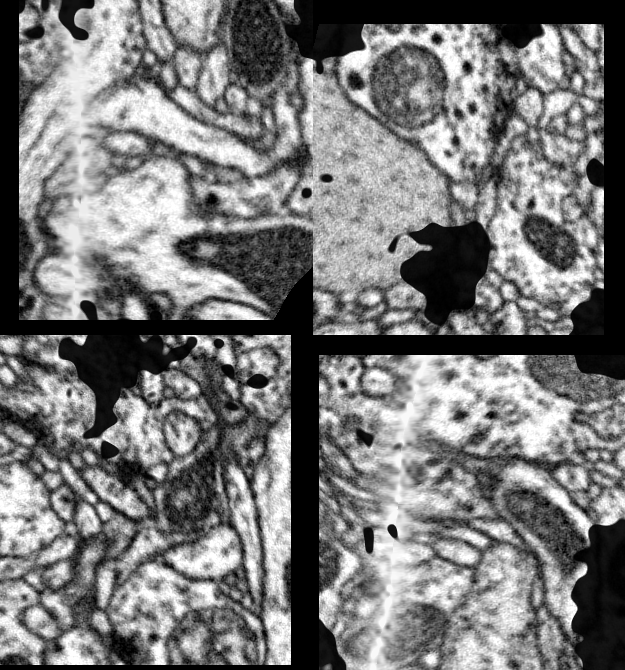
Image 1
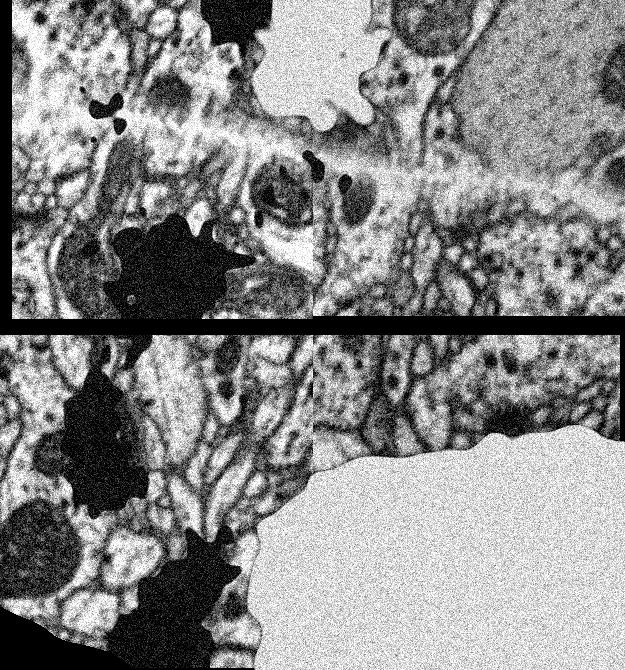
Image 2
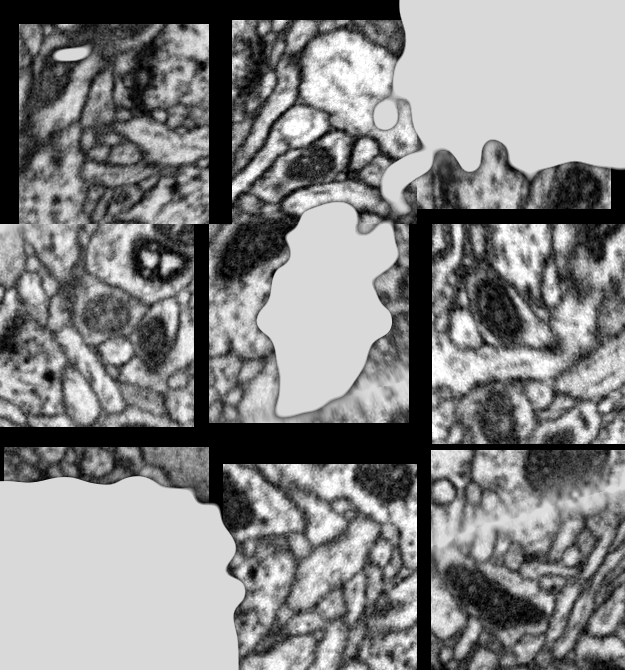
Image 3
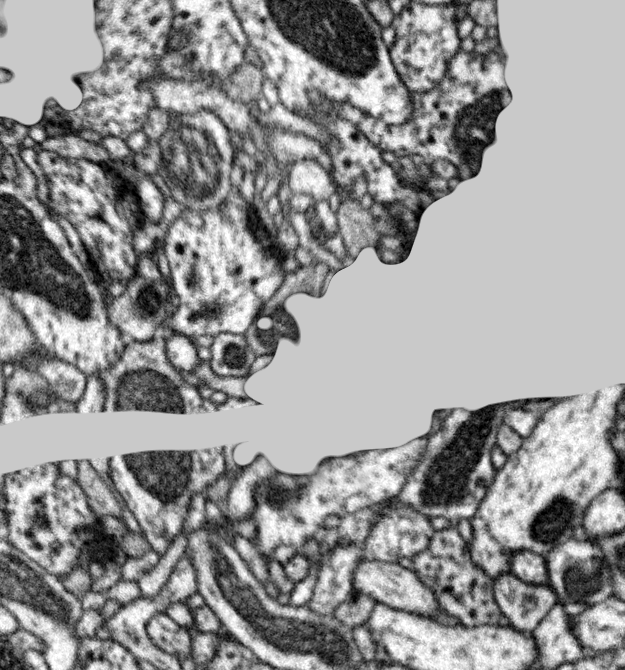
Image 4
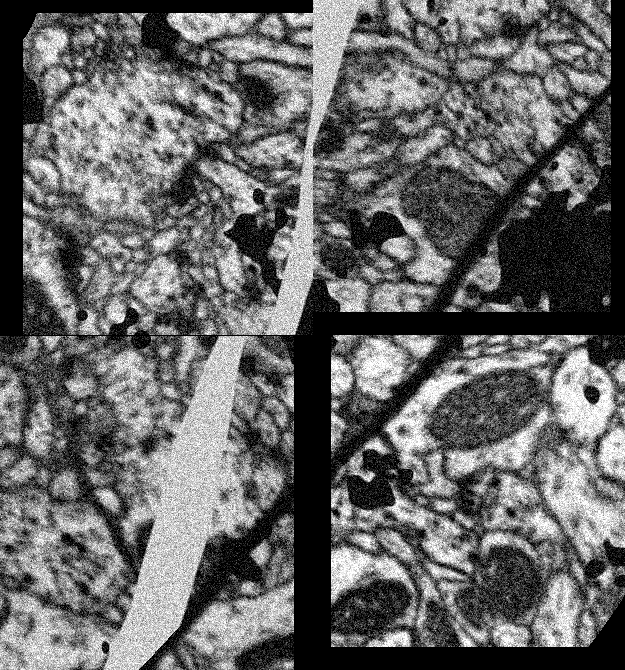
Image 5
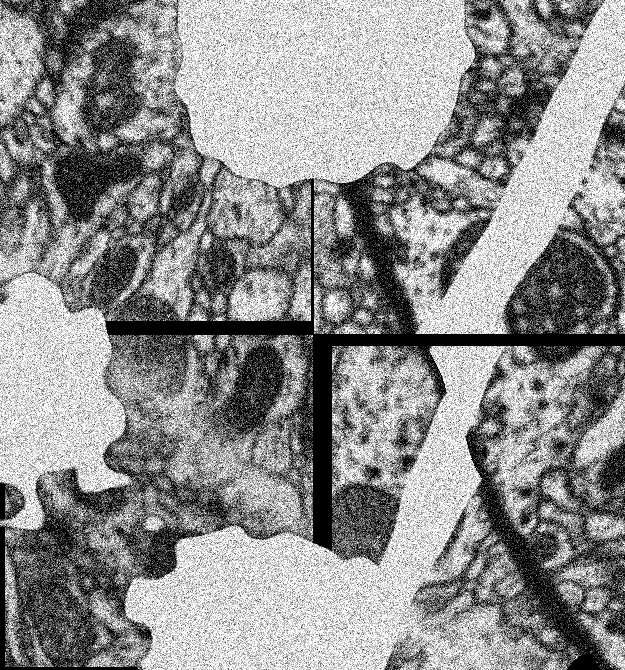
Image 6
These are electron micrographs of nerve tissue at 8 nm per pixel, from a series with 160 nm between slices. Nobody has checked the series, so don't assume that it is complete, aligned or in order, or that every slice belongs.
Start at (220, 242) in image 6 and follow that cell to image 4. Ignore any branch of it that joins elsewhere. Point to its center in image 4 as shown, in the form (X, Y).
(231, 359)

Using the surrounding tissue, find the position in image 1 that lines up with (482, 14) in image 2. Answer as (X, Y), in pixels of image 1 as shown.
(361, 110)

